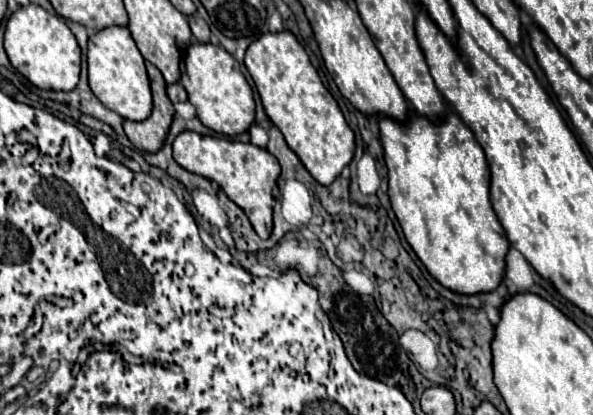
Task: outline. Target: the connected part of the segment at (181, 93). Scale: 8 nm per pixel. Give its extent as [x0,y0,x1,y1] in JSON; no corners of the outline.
[168,83,188,103]

